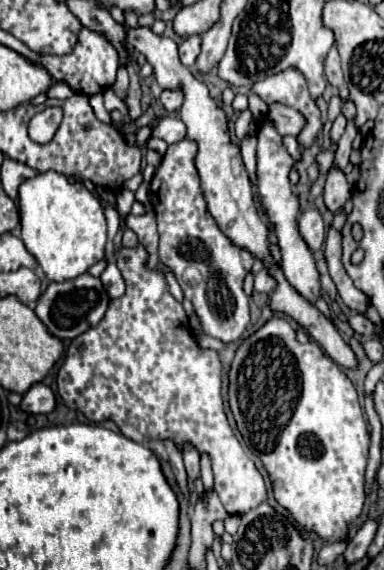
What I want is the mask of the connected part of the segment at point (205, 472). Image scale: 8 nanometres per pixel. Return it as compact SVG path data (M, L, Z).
M202 453L202 457L200 457L200 479L202 479L202 483L204 483L204 487L206 487L206 489L212 489L214 481L212 481L210 457L208 457L208 455L204 455L204 453Z

